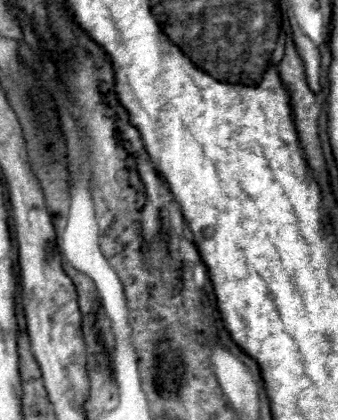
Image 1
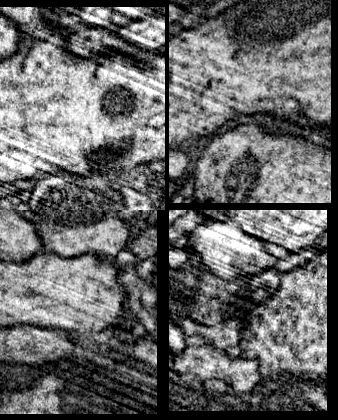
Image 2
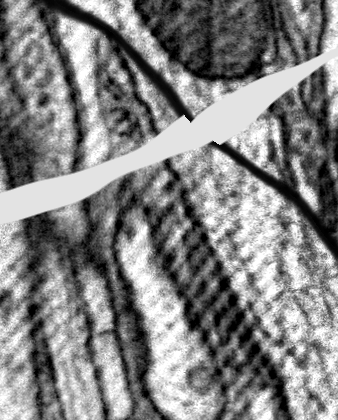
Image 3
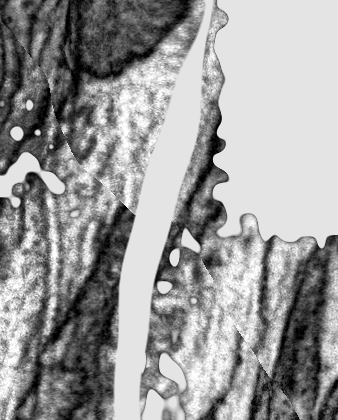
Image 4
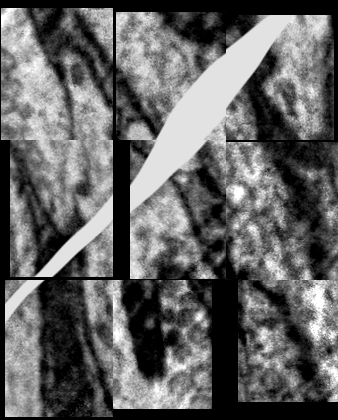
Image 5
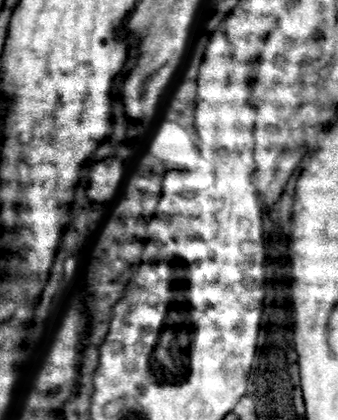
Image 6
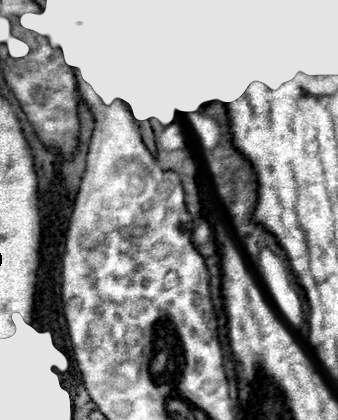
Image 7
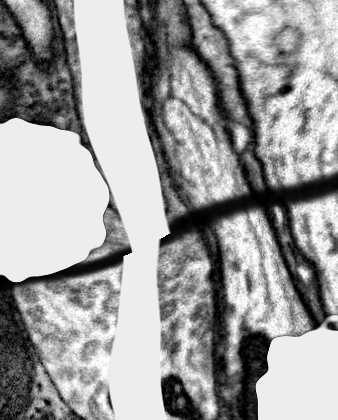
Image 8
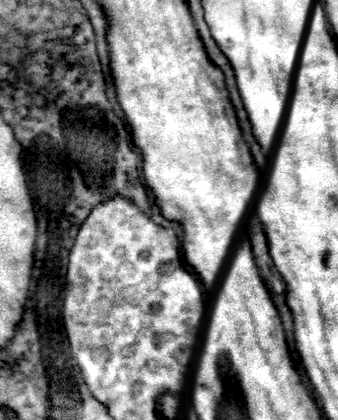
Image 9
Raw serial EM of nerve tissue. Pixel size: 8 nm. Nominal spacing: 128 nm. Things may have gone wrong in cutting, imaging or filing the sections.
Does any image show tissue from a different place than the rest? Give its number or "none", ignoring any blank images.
2

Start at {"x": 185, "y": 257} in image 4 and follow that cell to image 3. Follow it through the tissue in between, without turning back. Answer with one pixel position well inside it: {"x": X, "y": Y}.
{"x": 181, "y": 378}

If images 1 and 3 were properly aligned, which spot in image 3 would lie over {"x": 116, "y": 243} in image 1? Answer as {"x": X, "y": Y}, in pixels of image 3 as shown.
{"x": 132, "y": 252}

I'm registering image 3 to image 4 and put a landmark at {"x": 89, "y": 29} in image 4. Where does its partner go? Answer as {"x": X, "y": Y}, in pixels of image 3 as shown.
{"x": 227, "y": 17}

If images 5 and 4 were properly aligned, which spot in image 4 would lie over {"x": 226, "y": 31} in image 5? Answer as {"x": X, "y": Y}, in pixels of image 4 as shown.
{"x": 89, "y": 40}

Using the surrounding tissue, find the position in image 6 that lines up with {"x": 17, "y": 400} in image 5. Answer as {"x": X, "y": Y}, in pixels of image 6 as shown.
{"x": 320, "y": 393}

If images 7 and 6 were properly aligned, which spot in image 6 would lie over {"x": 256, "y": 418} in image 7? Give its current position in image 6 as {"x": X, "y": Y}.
{"x": 68, "y": 416}

